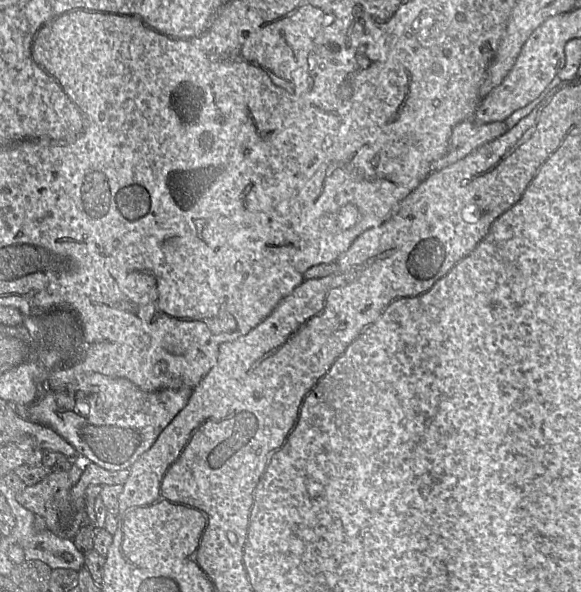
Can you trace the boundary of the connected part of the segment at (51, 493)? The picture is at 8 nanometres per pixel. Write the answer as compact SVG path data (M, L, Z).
M73 463L69 471L52 472L39 483L26 486L21 492L16 492L16 500L35 515L42 516L48 530L60 538L74 539L82 525L86 523L86 512L80 513L76 509L70 497L72 487L79 481L83 472L82 465Z

